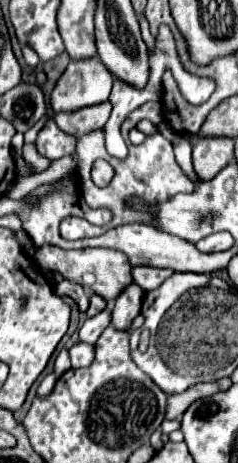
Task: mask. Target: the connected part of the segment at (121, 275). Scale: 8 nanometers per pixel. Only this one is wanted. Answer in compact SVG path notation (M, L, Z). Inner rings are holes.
M43 245L35 253L35 261L41 267L41 271L57 271L65 279L75 281L83 285L85 289L91 289L93 293L101 295L103 299L115 299L131 281L131 265L123 253L109 248L90 248L65 250L53 245Z

